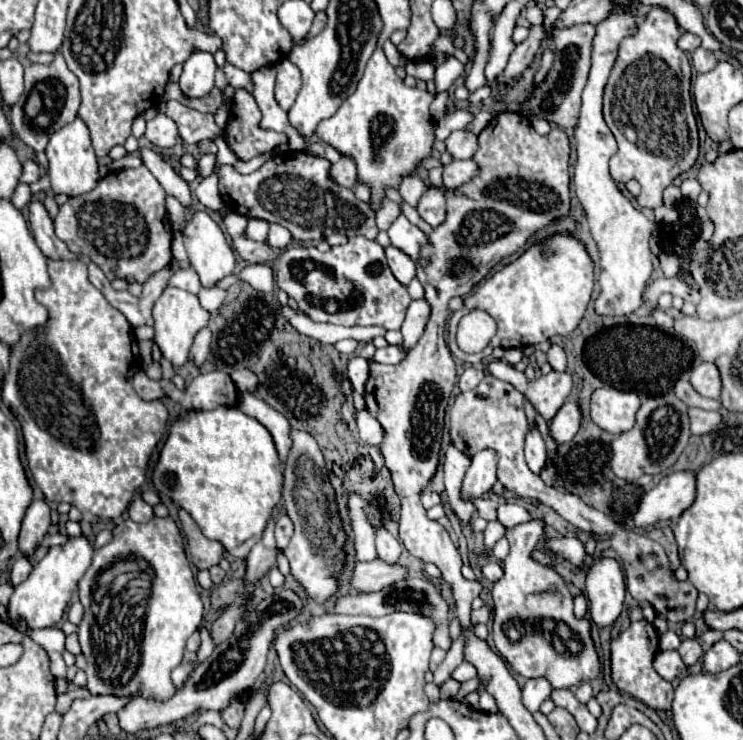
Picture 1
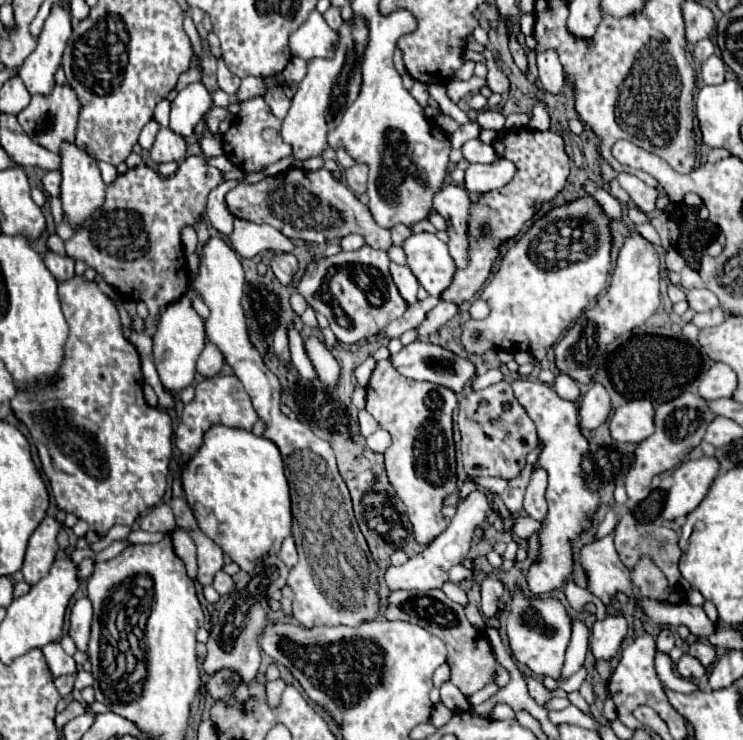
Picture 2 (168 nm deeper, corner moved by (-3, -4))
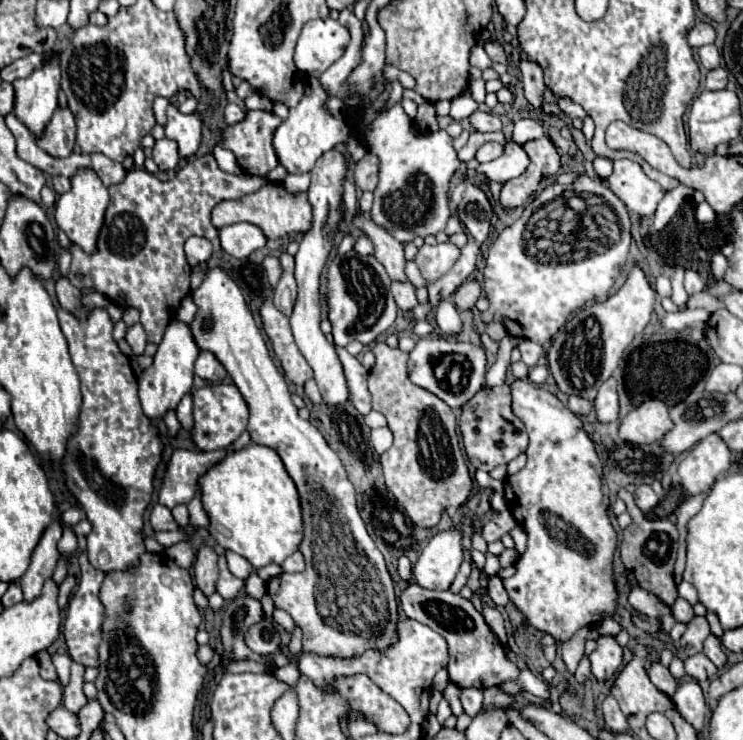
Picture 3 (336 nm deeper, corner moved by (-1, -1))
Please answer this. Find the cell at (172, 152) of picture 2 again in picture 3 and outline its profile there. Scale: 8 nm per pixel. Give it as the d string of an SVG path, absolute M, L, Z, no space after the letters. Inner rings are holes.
M159 139L153 147L153 161L161 171L175 171L181 163L177 143L173 143L171 139Z

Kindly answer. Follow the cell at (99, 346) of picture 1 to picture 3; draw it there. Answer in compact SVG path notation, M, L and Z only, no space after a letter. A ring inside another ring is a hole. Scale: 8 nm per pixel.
M59 309L59 325L69 343L69 355L75 365L75 371L81 381L83 405L79 415L79 431L69 439L67 453L61 463L67 475L67 487L83 505L87 519L93 525L93 531L87 535L87 557L89 563L103 571L127 571L129 567L139 563L139 557L145 553L145 537L143 537L143 513L151 501L153 493L153 477L155 469L161 461L163 443L155 433L151 421L143 415L137 395L137 377L129 365L129 357L125 357L117 343L113 341L113 323L105 309L89 311L87 321L75 319L71 313Z

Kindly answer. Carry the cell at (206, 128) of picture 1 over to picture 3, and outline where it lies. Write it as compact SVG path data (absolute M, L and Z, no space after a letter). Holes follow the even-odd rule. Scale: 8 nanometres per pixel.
M229 103L229 105L225 107L225 121L227 121L227 123L231 123L231 125L233 125L233 123L239 123L243 117L245 117L245 111L243 111L239 105L231 105L231 103Z

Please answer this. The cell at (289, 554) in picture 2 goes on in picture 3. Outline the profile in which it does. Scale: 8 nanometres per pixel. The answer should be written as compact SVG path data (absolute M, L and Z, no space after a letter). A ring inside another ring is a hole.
M295 551L291 557L285 559L285 563L281 565L283 571L289 571L289 573L295 573L295 571L303 571L305 569L305 559L299 551Z

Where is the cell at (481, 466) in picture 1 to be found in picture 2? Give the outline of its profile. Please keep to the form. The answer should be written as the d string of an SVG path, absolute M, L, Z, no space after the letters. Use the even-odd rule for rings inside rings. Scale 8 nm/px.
M481 488L473 490L467 498L461 500L461 504L457 506L457 512L451 520L451 524L447 526L447 530L443 534L439 534L419 556L409 558L403 566L389 566L383 574L383 582L387 584L389 590L431 590L431 588L441 588L447 582L447 572L451 566L463 562L469 554L471 548L471 536L473 530L477 526L481 526L487 518L487 510L489 510L489 498L487 494L481 492Z

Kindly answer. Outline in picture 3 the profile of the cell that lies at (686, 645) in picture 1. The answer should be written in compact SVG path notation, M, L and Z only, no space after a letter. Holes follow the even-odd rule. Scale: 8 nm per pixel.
M709 635L709 637L705 639L703 653L705 653L705 655L707 655L719 669L725 669L725 665L727 665L727 655L723 653L723 649L721 649L721 641L719 641L715 635Z

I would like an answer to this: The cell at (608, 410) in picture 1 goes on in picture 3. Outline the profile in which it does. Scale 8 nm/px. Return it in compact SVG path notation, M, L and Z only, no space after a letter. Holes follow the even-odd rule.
M649 399L625 415L619 427L619 437L633 445L651 445L661 441L669 427L673 427L669 407L659 399Z

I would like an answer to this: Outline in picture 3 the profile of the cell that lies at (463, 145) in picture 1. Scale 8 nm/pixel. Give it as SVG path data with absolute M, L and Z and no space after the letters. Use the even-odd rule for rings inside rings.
M485 143L477 151L477 161L487 163L487 161L493 161L493 159L497 159L501 155L503 155L503 145L501 143Z

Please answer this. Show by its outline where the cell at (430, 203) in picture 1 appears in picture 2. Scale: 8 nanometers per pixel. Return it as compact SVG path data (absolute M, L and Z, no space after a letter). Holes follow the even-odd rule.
M443 186L433 198L433 208L447 222L447 236L449 236L447 246L449 246L449 254L455 260L457 268L467 266L469 204L471 200L463 186Z

